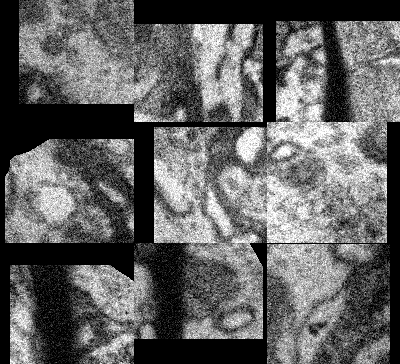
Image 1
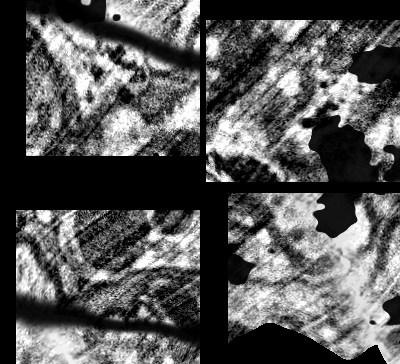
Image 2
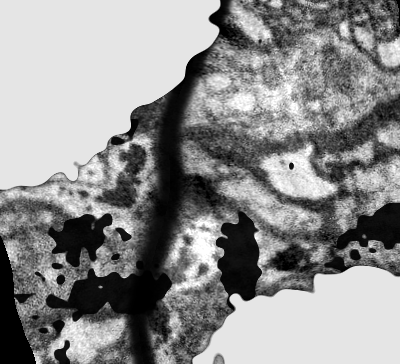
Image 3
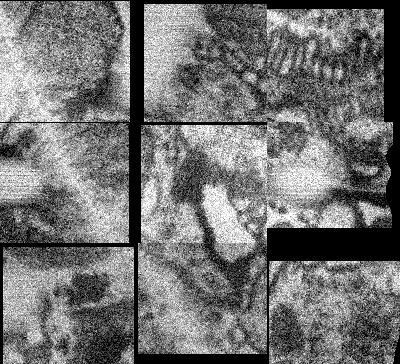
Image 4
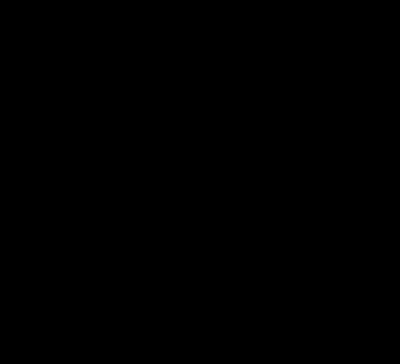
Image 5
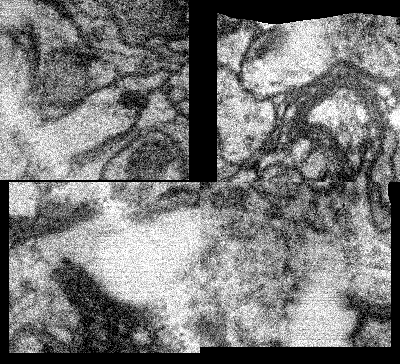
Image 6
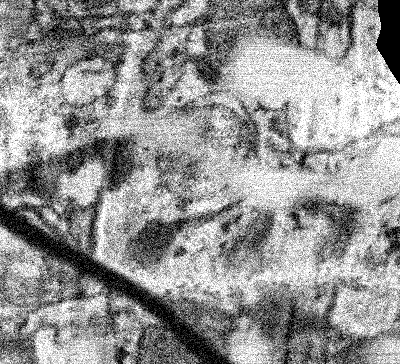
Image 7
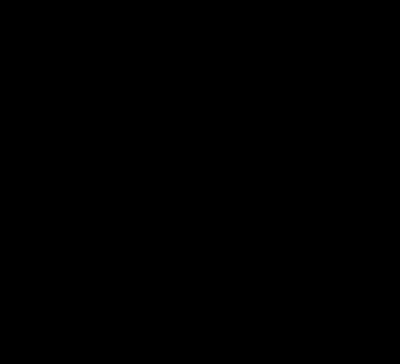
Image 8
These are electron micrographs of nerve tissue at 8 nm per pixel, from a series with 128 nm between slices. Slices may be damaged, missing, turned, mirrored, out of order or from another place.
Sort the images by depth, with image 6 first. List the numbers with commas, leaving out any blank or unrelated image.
6, 1, 2, 3, 4, 7

